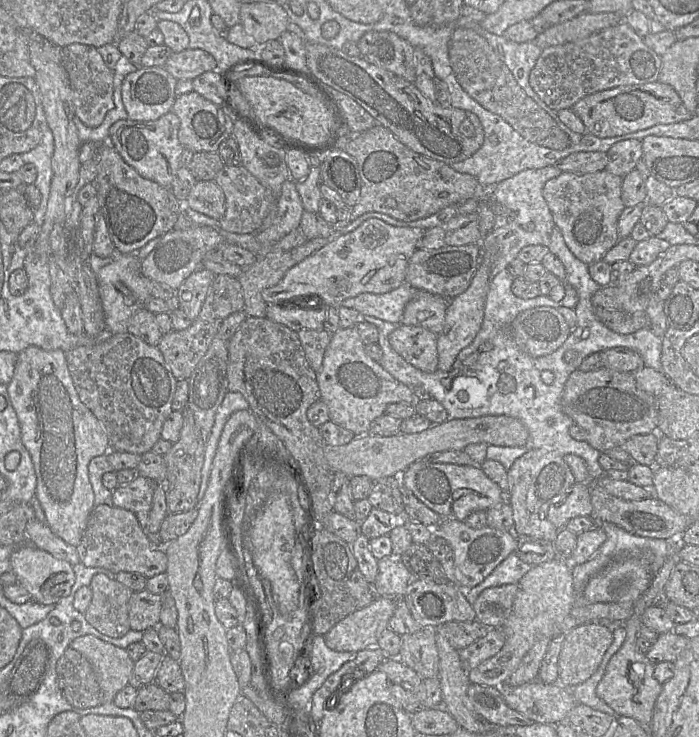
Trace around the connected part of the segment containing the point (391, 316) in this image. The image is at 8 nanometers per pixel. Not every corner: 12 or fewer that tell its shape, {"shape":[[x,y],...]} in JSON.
{"shape":[[403,283],[384,294],[361,293],[341,306],[399,325],[417,291]]}

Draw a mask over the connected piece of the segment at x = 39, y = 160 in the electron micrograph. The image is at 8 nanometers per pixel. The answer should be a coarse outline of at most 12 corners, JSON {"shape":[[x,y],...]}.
{"shape":[[47,129],[32,150],[22,153],[35,166],[41,202],[34,219],[46,212],[52,179],[54,139]]}

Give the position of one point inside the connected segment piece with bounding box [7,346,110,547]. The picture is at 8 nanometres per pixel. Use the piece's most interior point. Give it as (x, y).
(62, 435)

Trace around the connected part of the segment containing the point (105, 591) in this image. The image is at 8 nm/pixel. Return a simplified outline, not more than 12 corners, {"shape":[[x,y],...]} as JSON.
{"shape":[[96,574],[84,617],[101,634],[131,629],[130,588]]}

